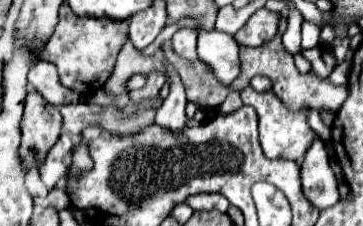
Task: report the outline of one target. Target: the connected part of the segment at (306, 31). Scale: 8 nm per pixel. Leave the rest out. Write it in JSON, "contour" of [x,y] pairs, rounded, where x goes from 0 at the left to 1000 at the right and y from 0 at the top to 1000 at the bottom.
{"contour":[[[835,93],[835,111],[829,111],[829,146],[835,146],[835,217],[851,217],[851,208],[868,208],[873,190],[879,190],[879,119],[873,111],[862,111],[862,102],[846,102],[846,93]]]}

